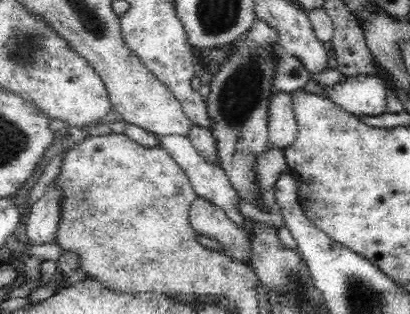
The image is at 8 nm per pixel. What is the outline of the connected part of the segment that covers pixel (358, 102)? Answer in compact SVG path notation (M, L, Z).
M375 74L347 77L346 82L328 92L313 83L307 83L301 90L327 97L355 117L374 119L387 112L388 88Z

